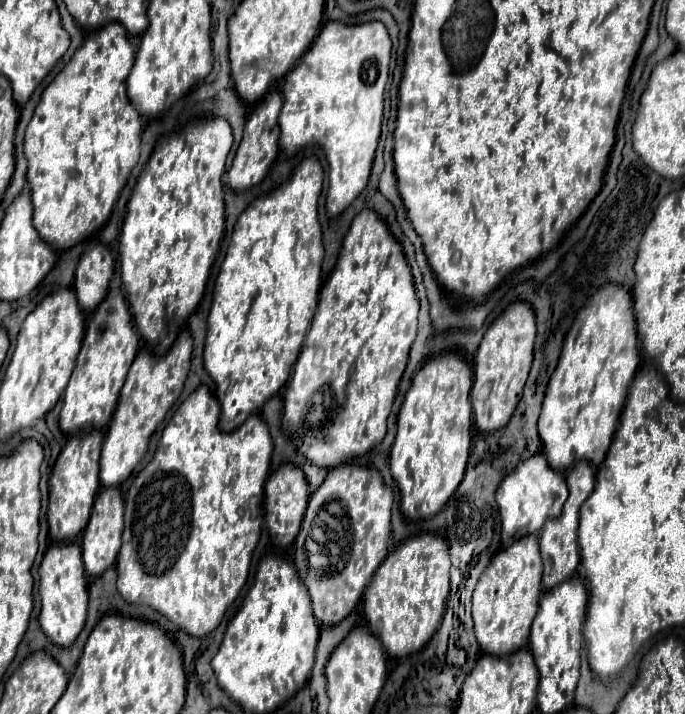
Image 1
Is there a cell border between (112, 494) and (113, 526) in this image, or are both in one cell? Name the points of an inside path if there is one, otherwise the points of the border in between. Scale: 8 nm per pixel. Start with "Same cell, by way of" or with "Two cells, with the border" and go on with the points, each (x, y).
Same cell, by way of (116, 521)

